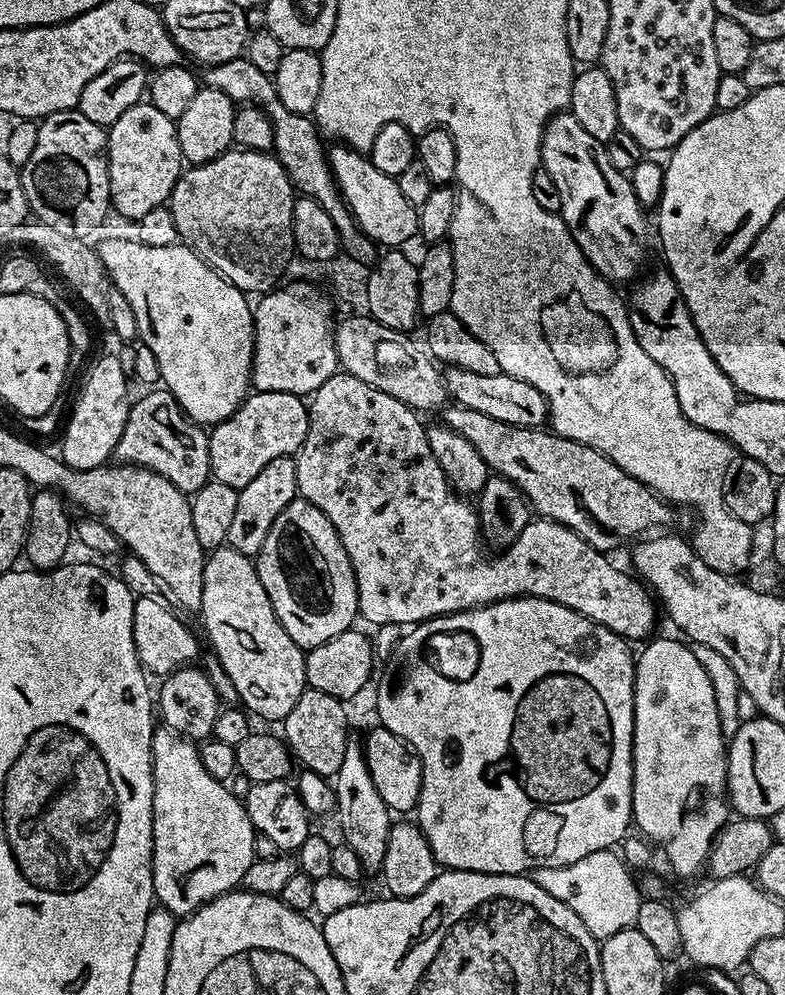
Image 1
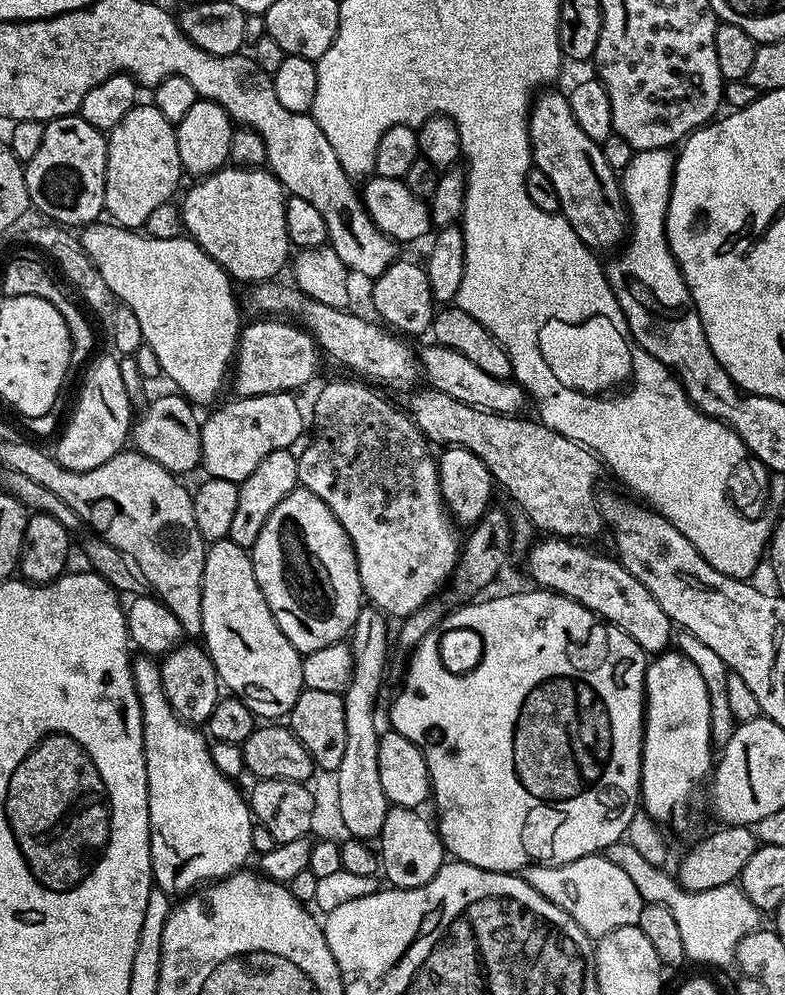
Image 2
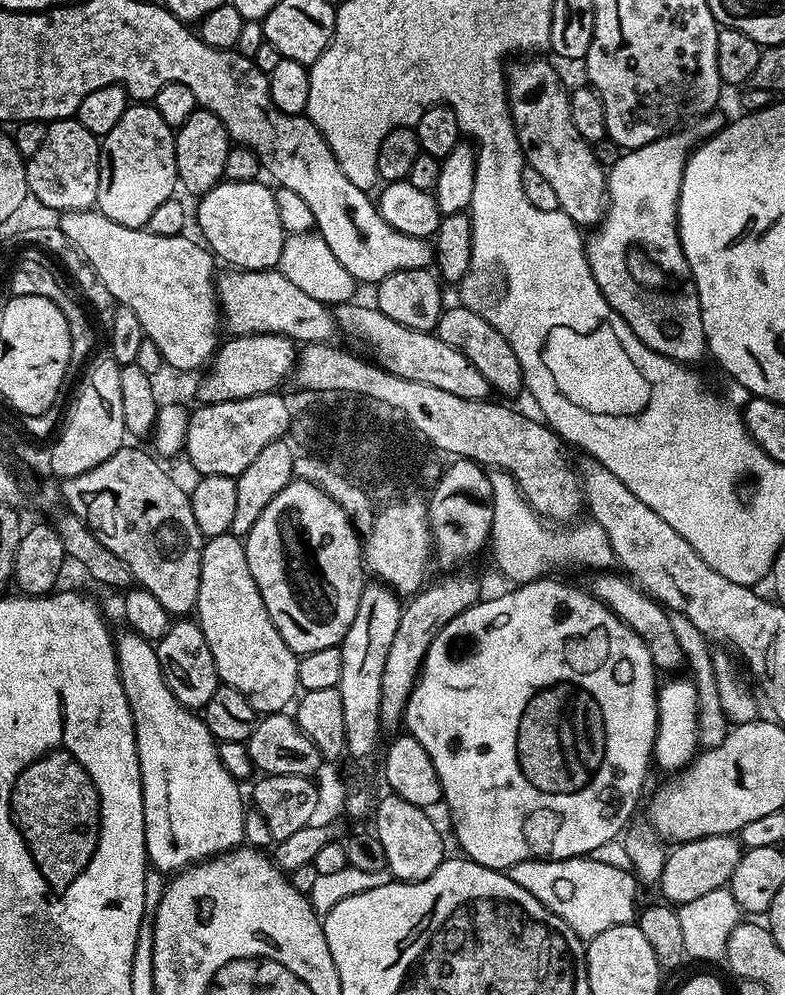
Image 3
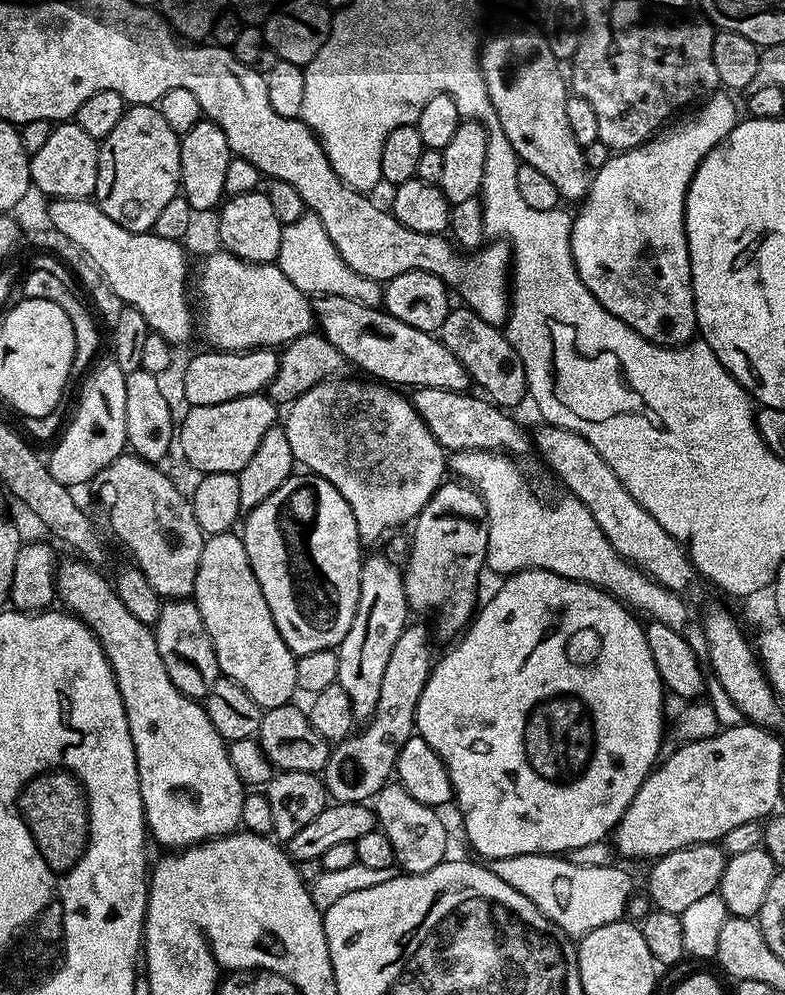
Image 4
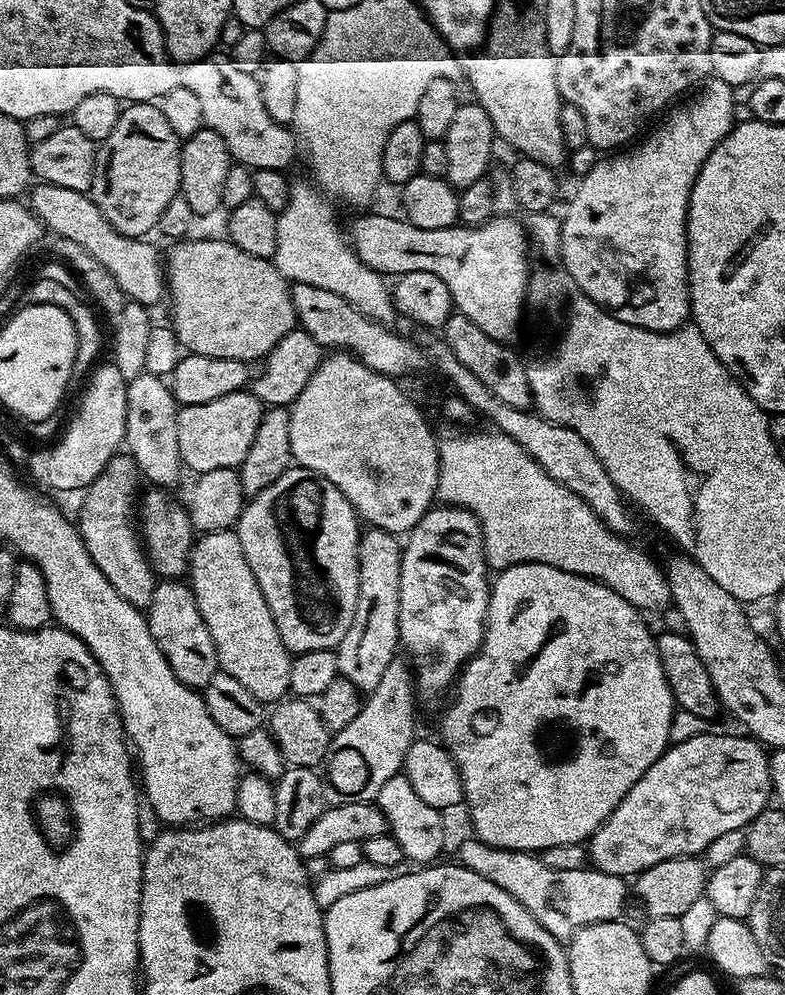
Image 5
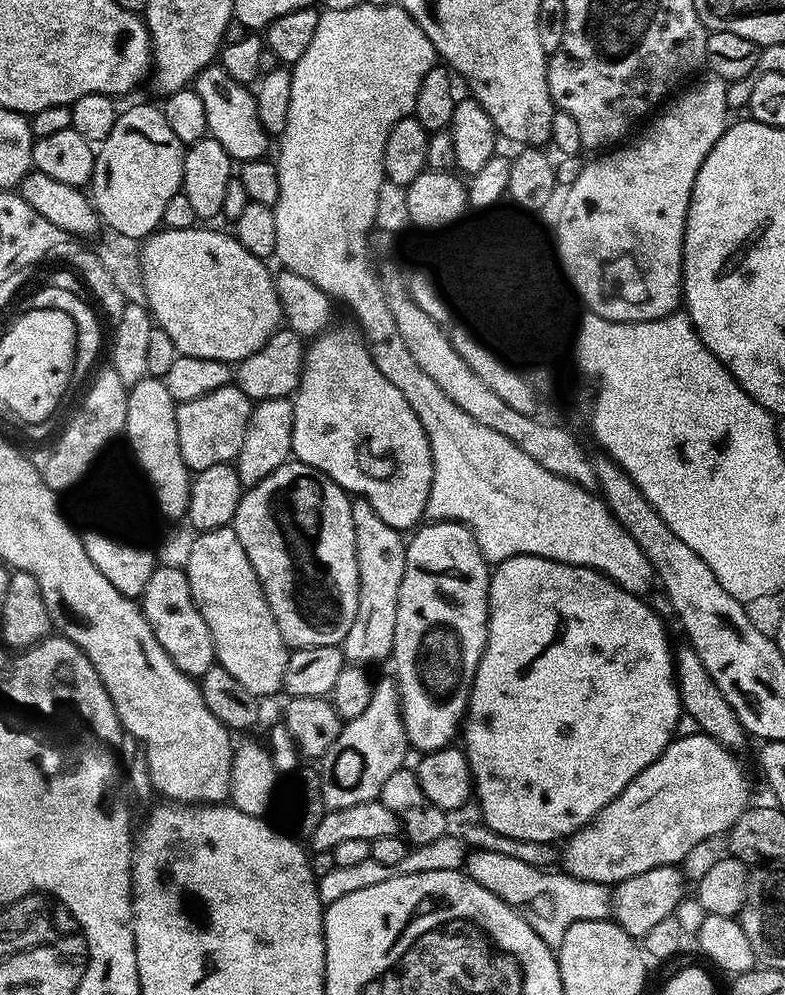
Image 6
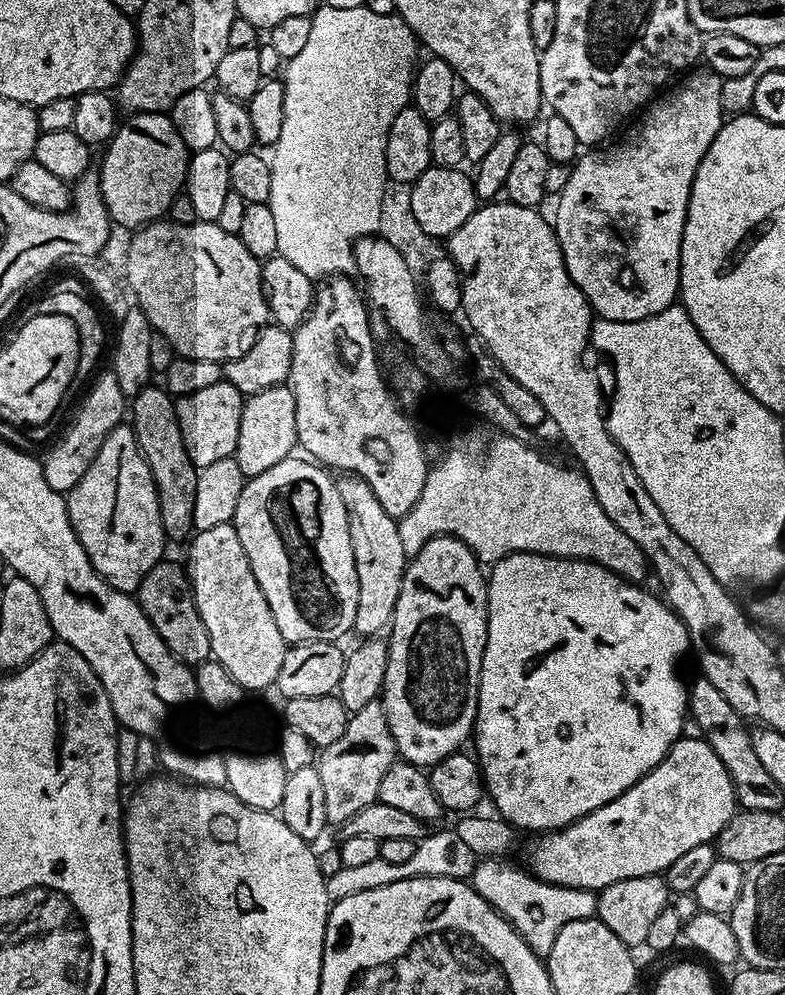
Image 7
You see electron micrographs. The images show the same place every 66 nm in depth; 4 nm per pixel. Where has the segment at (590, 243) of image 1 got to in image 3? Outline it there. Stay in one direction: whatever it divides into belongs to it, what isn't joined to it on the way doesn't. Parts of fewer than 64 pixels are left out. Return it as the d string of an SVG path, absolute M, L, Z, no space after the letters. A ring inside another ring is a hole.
M540 60L536 64L536 68L516 68L513 72L511 69L506 91L508 93L508 109L512 111L512 121L516 124L516 133L524 155L525 165L538 170L538 174L543 174L550 181L550 186L558 194L560 211L565 212L574 223L581 226L599 224L604 219L608 198L606 169L598 162L595 147L588 144L586 138L582 138L582 134L578 134L574 121L570 119L569 89L564 88L555 66Z

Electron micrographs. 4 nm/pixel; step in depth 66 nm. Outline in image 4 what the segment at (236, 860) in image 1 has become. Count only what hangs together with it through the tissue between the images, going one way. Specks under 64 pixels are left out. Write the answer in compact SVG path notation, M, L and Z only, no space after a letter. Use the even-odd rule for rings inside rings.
M80 558L72 559L59 565L56 577L58 600L72 615L79 616L80 621L94 633L112 667L116 685L122 694L130 738L134 742L138 782L144 803L144 822L151 839L153 836L164 850L183 850L237 831L241 827L246 788L236 777L234 766L230 766L228 744L218 730L214 730L214 722L210 722L203 703L182 694L174 682L170 682L162 654L158 654L155 631L149 625L138 622L138 618L134 618L134 614L122 606L115 587L109 577L107 580L103 576L103 571Z

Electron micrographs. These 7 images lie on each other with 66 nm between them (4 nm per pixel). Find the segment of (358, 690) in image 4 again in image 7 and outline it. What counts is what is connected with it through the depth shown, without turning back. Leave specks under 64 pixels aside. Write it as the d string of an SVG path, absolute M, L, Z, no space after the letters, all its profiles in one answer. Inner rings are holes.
M341 475L336 480L336 489L342 498L342 506L346 506L350 546L354 546L354 562L358 570L358 610L354 628L357 633L361 632L361 637L367 638L383 633L391 625L406 567L402 537L398 535L397 517L382 510L382 502L378 502L374 490L370 490L362 478Z

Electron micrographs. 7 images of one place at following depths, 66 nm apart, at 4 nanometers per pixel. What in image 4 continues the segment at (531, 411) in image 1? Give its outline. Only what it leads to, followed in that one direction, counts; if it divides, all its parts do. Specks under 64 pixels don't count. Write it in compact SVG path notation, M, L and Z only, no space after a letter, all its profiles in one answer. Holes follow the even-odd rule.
M317 296L314 300L314 324L320 335L326 337L330 346L344 355L349 365L357 364L364 373L373 381L385 386L400 386L405 384L408 390L429 388L435 386L438 390L454 390L455 392L467 392L470 388L468 371L450 350L433 333L414 330L414 326L406 326L398 318L394 318L383 307L371 308L357 300L342 298L341 296Z

